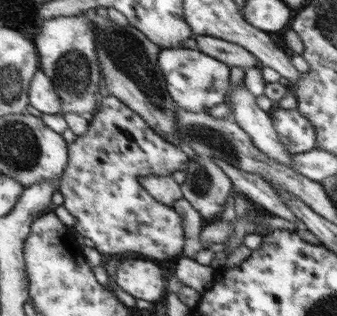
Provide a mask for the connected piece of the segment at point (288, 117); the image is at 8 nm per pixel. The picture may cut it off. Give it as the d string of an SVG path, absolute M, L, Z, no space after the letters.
M276 109L271 118L278 138L290 153L300 154L317 147L317 130L298 109Z

